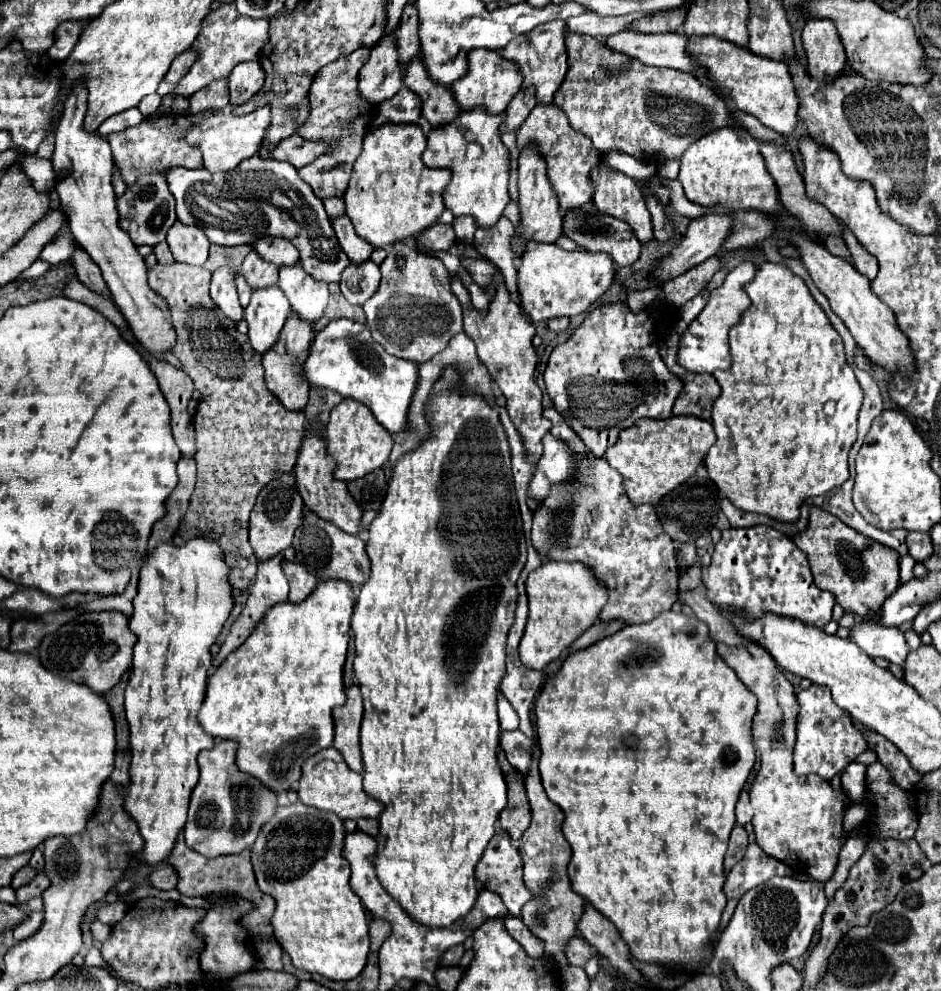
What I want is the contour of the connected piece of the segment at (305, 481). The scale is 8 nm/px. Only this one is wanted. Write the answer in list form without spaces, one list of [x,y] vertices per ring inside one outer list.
[[[318,429],[306,431],[306,435],[302,437],[302,445],[298,449],[298,459],[296,459],[296,467],[294,467],[296,485],[304,499],[304,505],[306,505],[306,509],[314,511],[324,521],[334,523],[336,527],[340,527],[342,531],[346,531],[350,535],[358,535],[362,509],[356,505],[356,501],[352,497],[348,497],[346,483],[338,481],[334,477],[334,469],[336,469],[336,463],[328,457],[324,435]]]

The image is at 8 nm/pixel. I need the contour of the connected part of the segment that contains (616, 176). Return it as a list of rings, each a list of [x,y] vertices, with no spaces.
[[[604,159],[600,161],[598,167],[594,167],[590,171],[590,179],[592,179],[592,185],[594,185],[596,207],[606,215],[612,215],[616,219],[626,221],[632,227],[634,235],[638,237],[638,241],[642,245],[652,241],[652,221],[650,221],[650,213],[646,209],[646,201],[644,201],[644,193],[642,193],[640,185],[634,179],[630,179],[628,175],[624,175],[620,171],[612,171],[610,167],[606,167]]]

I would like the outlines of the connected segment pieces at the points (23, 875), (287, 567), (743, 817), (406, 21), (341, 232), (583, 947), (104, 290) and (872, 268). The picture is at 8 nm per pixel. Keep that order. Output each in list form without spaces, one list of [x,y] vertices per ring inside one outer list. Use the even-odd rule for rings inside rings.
[[[26,865],[26,867],[22,867],[22,869],[14,875],[14,879],[12,879],[12,887],[18,889],[18,887],[30,883],[34,877],[36,877],[36,869],[32,869],[30,865]]]
[[[284,559],[284,573],[288,575],[288,583],[290,583],[290,595],[288,601],[292,603],[300,603],[304,601],[316,587],[316,579],[304,569],[304,565],[300,565],[298,561],[286,561]]]
[[[742,791],[740,801],[736,805],[736,823],[746,825],[746,823],[750,823],[750,819],[752,819],[752,807],[750,807],[750,801],[748,801],[748,793]]]
[[[408,3],[404,7],[402,19],[400,19],[400,27],[398,27],[398,55],[400,55],[400,63],[408,63],[418,51],[420,51],[420,37],[418,37],[418,27],[420,27],[420,19],[418,19],[418,11],[414,3]]]
[[[346,215],[334,217],[332,227],[336,231],[340,247],[346,251],[346,255],[352,263],[362,263],[362,261],[370,259],[370,253],[374,251],[374,247],[368,241],[364,241],[362,237],[356,235],[356,231],[352,227],[352,221]]]
[[[574,937],[566,947],[566,957],[568,957],[570,965],[584,967],[592,959],[592,949],[586,941],[582,941],[580,937]]]
[[[76,249],[74,255],[72,255],[72,263],[76,265],[76,277],[94,293],[106,297],[106,299],[112,299],[110,297],[110,291],[102,279],[102,273],[98,269],[98,265],[90,259],[90,255],[86,255],[82,249]]]
[[[842,225],[842,227],[844,227],[844,241],[846,241],[846,245],[848,245],[850,253],[852,253],[852,259],[854,259],[856,269],[872,281],[872,279],[876,277],[876,273],[878,273],[878,259],[876,259],[874,255],[870,255],[870,253],[858,243],[858,239],[852,235],[852,231],[850,231],[846,225]]]

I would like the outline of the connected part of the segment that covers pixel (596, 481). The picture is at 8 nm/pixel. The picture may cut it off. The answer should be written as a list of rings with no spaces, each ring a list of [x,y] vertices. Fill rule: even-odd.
[[[554,407],[544,409],[544,415],[552,421],[550,433],[568,441],[574,453],[586,453],[594,467],[580,469],[576,479],[562,487],[552,487],[550,497],[534,513],[534,547],[542,557],[554,561],[580,561],[594,569],[610,595],[600,613],[600,621],[622,619],[626,625],[632,625],[652,621],[656,615],[670,611],[672,603],[678,599],[680,573],[674,541],[668,539],[660,527],[654,507],[632,505],[618,471],[614,471],[606,461],[594,459]]]

